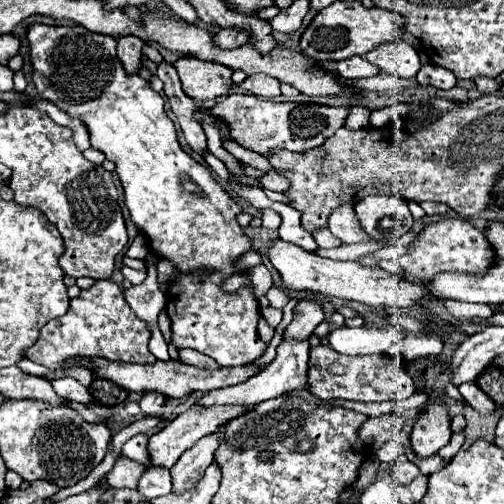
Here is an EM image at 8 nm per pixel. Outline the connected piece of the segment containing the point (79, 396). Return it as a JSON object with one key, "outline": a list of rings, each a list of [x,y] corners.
{"outline":[[[72,377],[52,379],[52,387],[60,397],[66,397],[66,399],[72,399],[72,401],[78,401],[78,403],[96,403],[92,399],[92,395],[88,395],[88,389]]]}

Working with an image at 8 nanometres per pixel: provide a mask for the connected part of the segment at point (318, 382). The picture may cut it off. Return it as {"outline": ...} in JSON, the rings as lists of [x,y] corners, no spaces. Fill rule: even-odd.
{"outline":[[[318,345],[310,351],[308,391],[320,399],[352,399],[352,401],[390,401],[408,399],[416,393],[412,377],[404,371],[400,361],[388,353],[350,357],[340,355],[330,347]]]}

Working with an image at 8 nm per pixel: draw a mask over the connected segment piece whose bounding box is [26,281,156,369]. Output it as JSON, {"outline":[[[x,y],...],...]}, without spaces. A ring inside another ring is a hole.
{"outline":[[[96,281],[94,287],[70,299],[66,315],[50,319],[42,329],[38,341],[26,351],[26,357],[48,369],[64,369],[64,363],[74,357],[106,357],[124,363],[156,363],[148,349],[150,331],[140,321],[124,299],[122,289],[112,281]]]}

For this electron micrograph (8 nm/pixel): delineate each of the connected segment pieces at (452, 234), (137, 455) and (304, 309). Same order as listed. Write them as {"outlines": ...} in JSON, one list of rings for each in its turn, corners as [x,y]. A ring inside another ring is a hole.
{"outlines":[[[[440,219],[434,223],[426,223],[416,239],[408,245],[408,253],[398,257],[396,263],[406,271],[406,275],[418,279],[420,283],[430,283],[438,273],[466,273],[472,277],[484,277],[490,267],[496,263],[496,253],[488,243],[486,235],[478,231],[466,219]]],[[[138,433],[138,435],[134,435],[132,439],[128,439],[124,443],[122,457],[132,459],[132,461],[138,461],[138,463],[142,463],[150,471],[150,469],[154,469],[154,465],[150,463],[150,453],[148,453],[148,447],[146,445],[148,445],[148,437],[142,435],[142,433]]],[[[300,301],[294,307],[294,319],[292,323],[284,329],[282,339],[284,341],[304,341],[312,335],[312,331],[322,323],[324,311],[318,303],[314,301]]]]}

